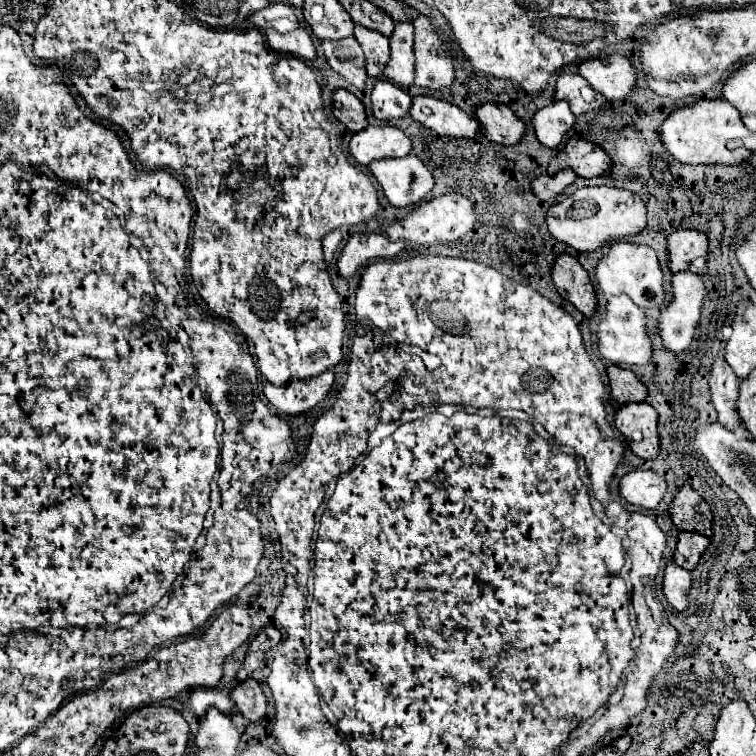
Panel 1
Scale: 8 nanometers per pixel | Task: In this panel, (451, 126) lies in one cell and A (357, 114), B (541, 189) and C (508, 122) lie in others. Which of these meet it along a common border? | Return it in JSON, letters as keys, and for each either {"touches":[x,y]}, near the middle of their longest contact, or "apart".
{"A":"apart","B":"apart","C":{"touches":[477,124]}}

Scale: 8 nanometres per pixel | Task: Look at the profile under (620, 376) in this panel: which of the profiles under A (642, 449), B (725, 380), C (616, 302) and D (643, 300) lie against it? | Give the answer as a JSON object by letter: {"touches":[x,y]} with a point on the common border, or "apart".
{"A":{"touches":[628,402]},"B":"apart","C":{"touches":[618,365]},"D":"apart"}

